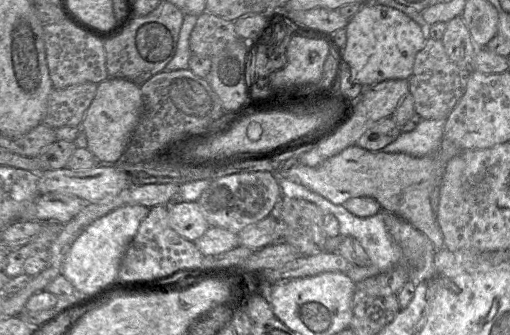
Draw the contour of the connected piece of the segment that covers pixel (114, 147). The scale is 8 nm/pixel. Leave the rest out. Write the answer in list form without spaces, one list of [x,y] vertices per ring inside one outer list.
[[[109,77],[97,85],[93,101],[87,109],[81,128],[87,139],[87,149],[99,164],[115,164],[124,154],[141,113],[140,86],[130,80]]]

